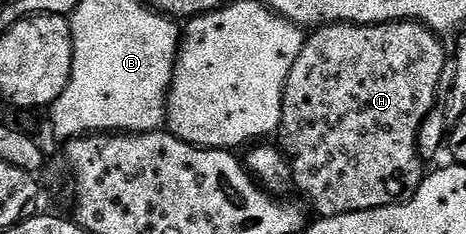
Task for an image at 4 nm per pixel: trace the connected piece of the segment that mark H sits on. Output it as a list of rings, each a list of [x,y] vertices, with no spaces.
[[[390,21],[384,25],[320,25],[315,33],[304,40],[301,55],[297,55],[297,63],[293,63],[293,71],[289,71],[289,79],[285,83],[285,95],[281,107],[281,123],[277,134],[277,145],[288,165],[291,167],[294,188],[300,189],[311,200],[319,217],[336,217],[353,211],[369,211],[377,207],[400,205],[403,201],[411,200],[413,194],[419,190],[419,184],[425,176],[424,158],[419,155],[417,139],[425,119],[436,108],[435,100],[440,100],[441,71],[449,63],[449,53],[443,50],[439,42],[440,34],[436,30],[428,29],[422,21]]]

